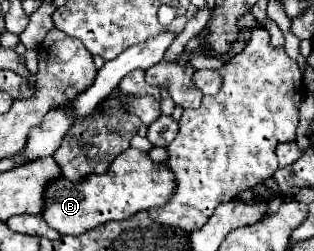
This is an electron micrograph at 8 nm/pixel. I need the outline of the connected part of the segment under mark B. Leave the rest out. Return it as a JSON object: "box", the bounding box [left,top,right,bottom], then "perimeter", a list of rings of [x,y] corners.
{"box":[43,147,175,235],"perimeter":[[[129,147],[123,151],[103,175],[89,175],[81,183],[53,181],[45,191],[43,219],[61,235],[83,235],[107,221],[123,221],[139,211],[163,207],[175,193],[175,175],[163,163],[153,163],[151,157]]]}

